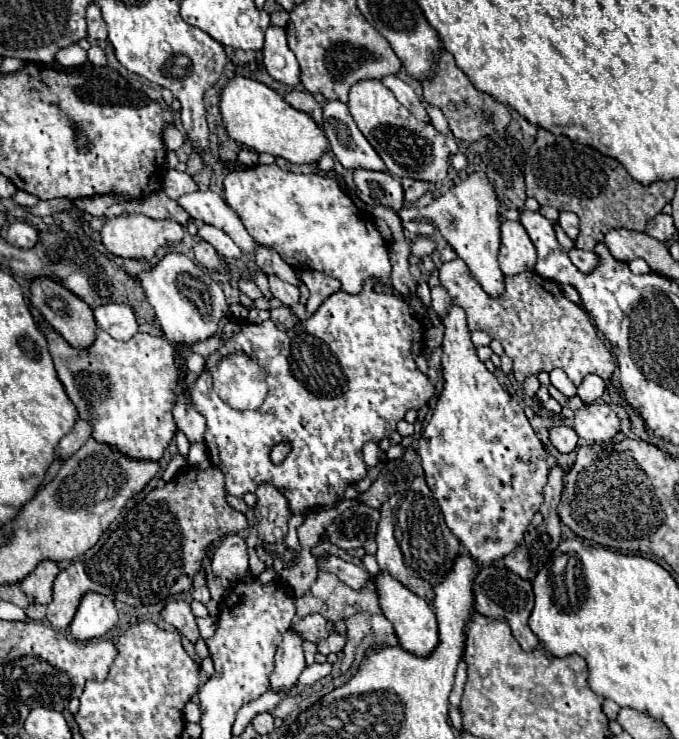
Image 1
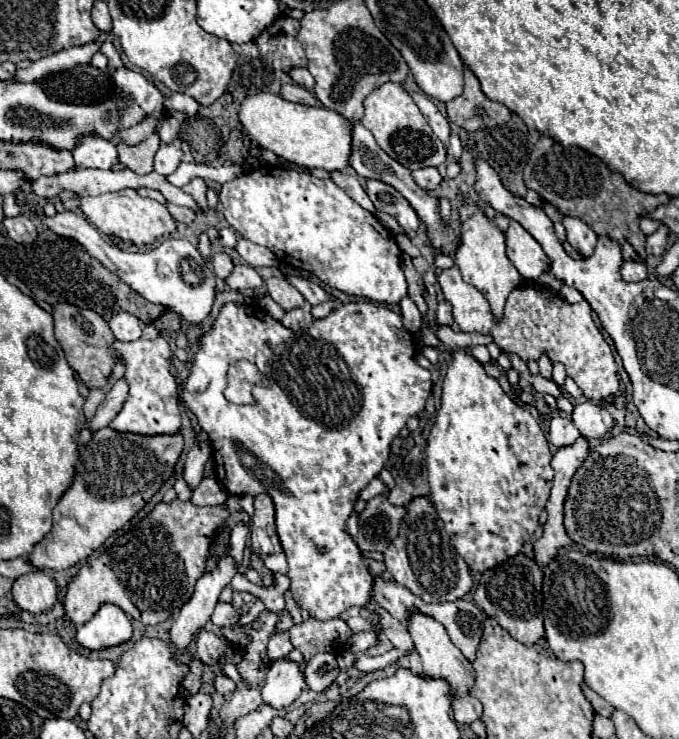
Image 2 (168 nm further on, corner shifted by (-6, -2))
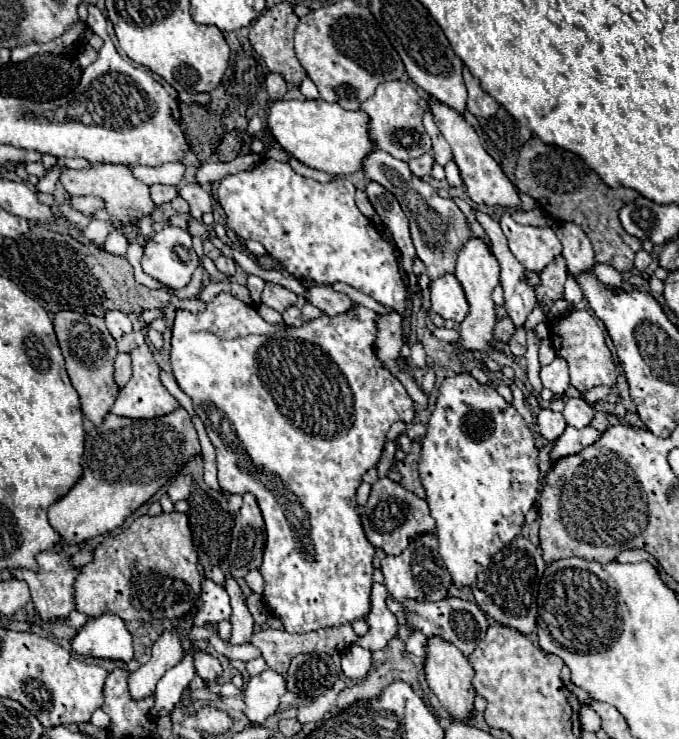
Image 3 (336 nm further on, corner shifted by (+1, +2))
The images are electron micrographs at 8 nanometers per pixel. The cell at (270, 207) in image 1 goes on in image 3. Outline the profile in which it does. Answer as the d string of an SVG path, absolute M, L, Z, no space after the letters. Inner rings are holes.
M266 159L250 171L224 177L218 187L218 203L226 213L226 225L238 237L262 243L268 255L278 259L288 273L318 285L336 281L348 283L402 315L406 311L406 285L398 269L394 247L376 231L372 221L358 211L354 203L354 191L356 189L348 179L336 177L332 183L318 183L298 175L288 163Z

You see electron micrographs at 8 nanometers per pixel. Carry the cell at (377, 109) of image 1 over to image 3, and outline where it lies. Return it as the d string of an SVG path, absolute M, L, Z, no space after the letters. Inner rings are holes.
M386 81L380 83L376 87L376 93L366 99L360 109L368 115L368 135L372 139L372 143L390 153L392 157L400 159L400 161L410 161L414 157L420 157L424 153L428 153L430 147L430 137L424 131L422 125L422 113L424 109L420 107L420 95L416 93L416 89L410 83L404 81Z

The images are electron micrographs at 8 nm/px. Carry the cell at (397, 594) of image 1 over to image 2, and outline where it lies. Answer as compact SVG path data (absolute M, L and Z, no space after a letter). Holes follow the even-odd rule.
M415 611L409 617L407 629L409 629L411 637L413 637L417 653L421 655L425 677L427 679L443 679L443 681L447 681L449 687L451 687L451 695L465 695L465 693L469 693L469 689L475 683L475 669L465 659L465 655L451 643L445 627L439 621L435 621L435 619L431 619L431 617Z

